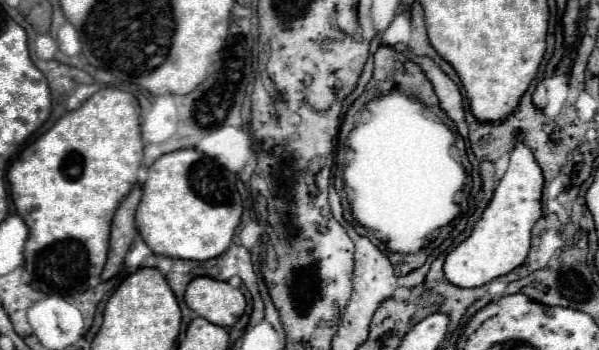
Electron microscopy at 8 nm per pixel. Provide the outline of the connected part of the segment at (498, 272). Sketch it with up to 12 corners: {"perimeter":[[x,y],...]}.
{"perimeter":[[522,142],[446,280],[478,288],[518,268],[544,176]]}

